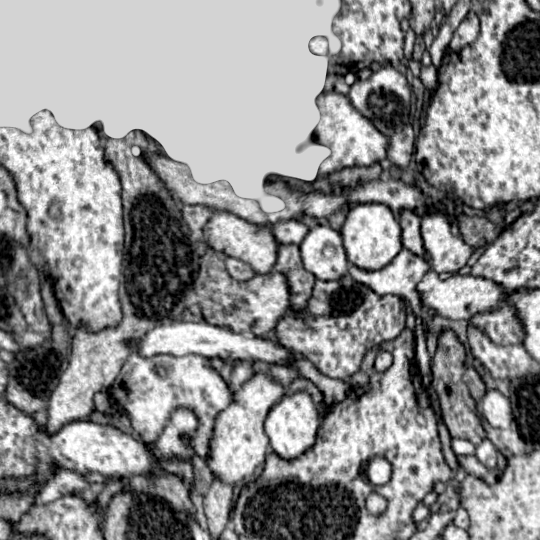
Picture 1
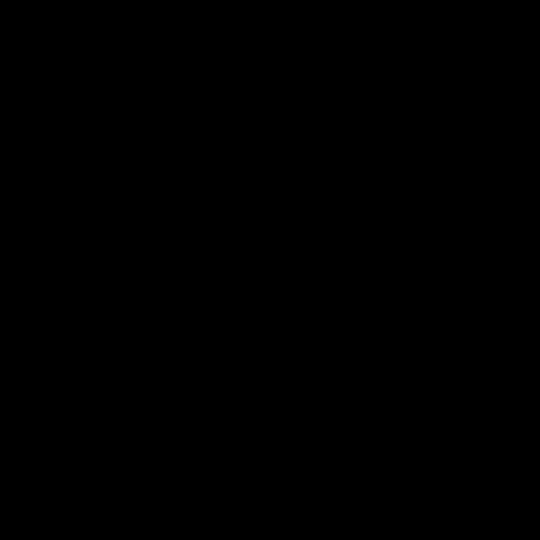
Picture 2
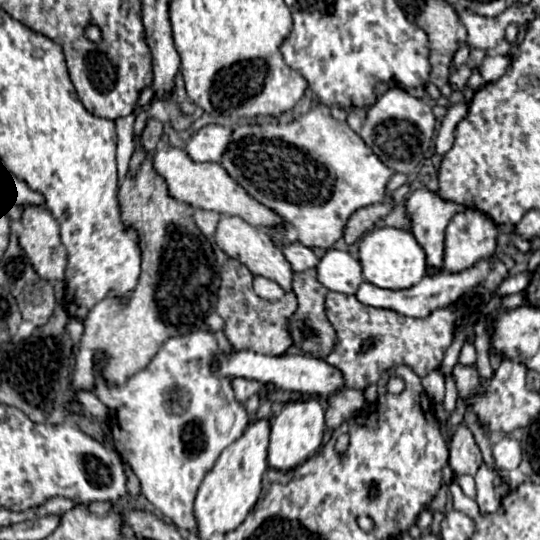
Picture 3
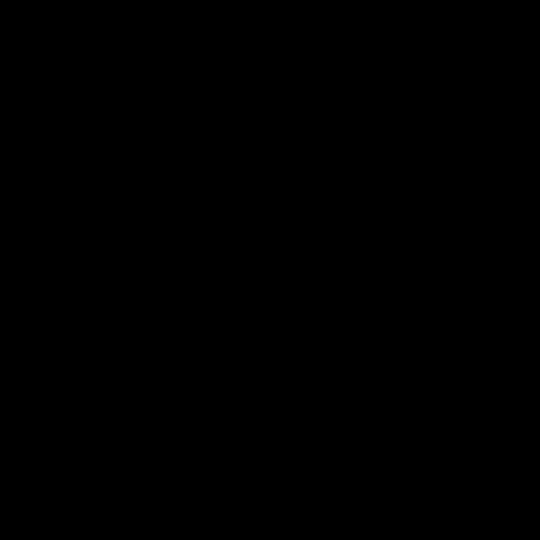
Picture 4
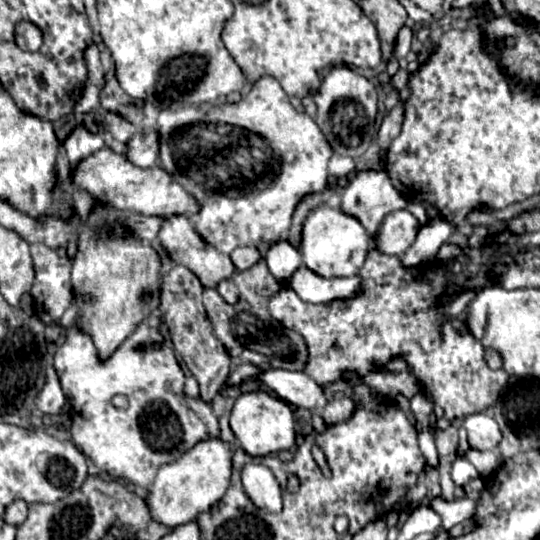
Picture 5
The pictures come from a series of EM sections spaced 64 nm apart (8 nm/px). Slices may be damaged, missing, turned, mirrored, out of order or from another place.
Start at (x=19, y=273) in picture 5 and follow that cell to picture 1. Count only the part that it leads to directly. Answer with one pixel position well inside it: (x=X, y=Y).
(x=8, y=217)

